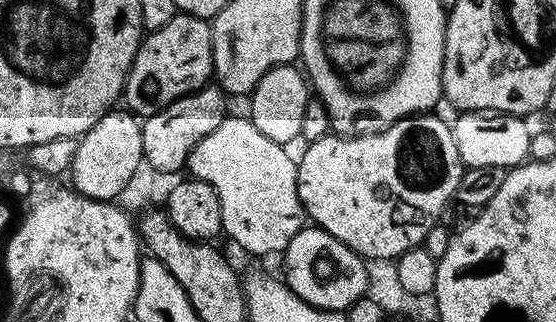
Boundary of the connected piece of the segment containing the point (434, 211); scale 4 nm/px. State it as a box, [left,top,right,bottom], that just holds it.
[296,113,466,261]

